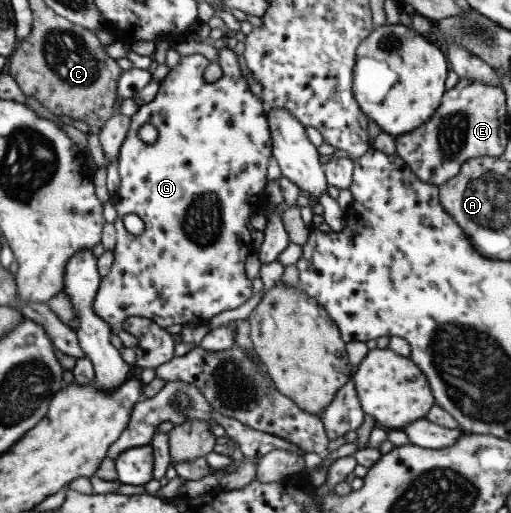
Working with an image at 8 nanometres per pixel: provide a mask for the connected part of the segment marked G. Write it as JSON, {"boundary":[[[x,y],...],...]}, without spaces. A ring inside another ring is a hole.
{"boundary":[[[225,47],[219,50],[217,64],[223,70],[223,76],[214,83],[207,83],[204,79],[204,71],[209,67],[210,62],[202,54],[194,53],[191,55],[181,56],[179,64],[169,70],[167,76],[160,81],[159,92],[151,103],[143,105],[137,113],[130,119],[130,127],[120,148],[118,172],[121,178],[119,189],[112,197],[113,204],[117,210],[117,220],[114,223],[116,229],[117,243],[112,250],[114,262],[109,273],[100,279],[99,290],[95,294],[93,302],[93,311],[109,323],[111,333],[118,335],[126,348],[135,349],[138,345],[138,339],[125,331],[124,323],[128,317],[146,317],[157,323],[162,328],[171,325],[206,325],[214,315],[235,309],[243,305],[253,295],[253,283],[248,279],[245,273],[245,259],[253,251],[253,239],[251,230],[247,228],[251,216],[257,212],[265,212],[270,204],[269,197],[265,194],[265,183],[267,183],[267,163],[272,157],[272,140],[268,129],[265,105],[255,91],[255,87],[249,85],[244,79],[244,75],[239,67],[239,61],[232,49]],[[151,124],[159,132],[158,139],[155,143],[144,143],[139,137],[139,130],[143,125]],[[135,214],[145,222],[145,229],[140,235],[133,235],[125,229],[123,218],[126,215]]]}

